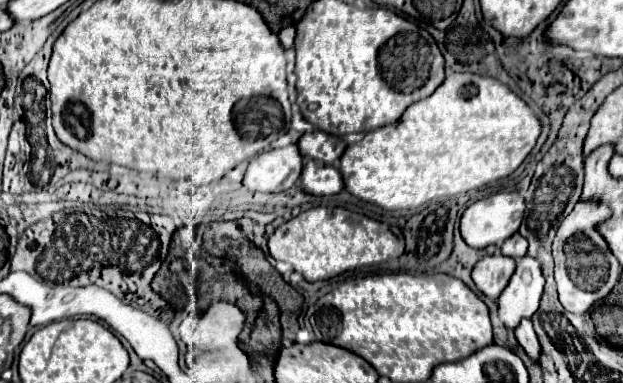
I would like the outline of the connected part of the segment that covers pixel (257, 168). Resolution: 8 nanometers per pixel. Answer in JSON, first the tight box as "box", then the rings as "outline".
{"box":[242,145,302,193],"outline":[[[296,145],[270,149],[250,161],[242,185],[248,191],[278,193],[294,187],[302,173],[302,155]]]}

